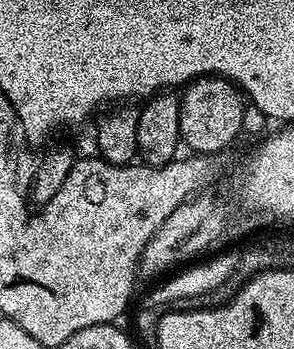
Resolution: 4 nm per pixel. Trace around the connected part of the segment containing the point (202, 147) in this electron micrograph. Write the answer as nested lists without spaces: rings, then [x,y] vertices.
[[[205,76],[193,78],[180,94],[180,136],[192,154],[220,154],[240,134],[244,126],[246,98],[235,82]]]

